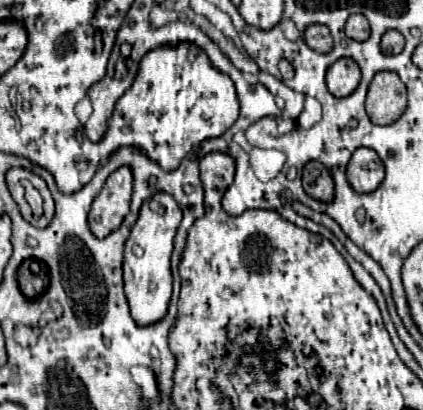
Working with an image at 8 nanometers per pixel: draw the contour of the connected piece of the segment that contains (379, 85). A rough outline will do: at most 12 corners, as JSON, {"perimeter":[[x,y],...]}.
{"perimeter":[[392,71],[374,75],[366,113],[376,125],[406,109],[406,85]]}

